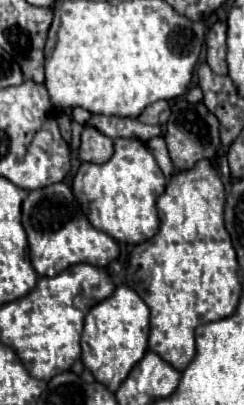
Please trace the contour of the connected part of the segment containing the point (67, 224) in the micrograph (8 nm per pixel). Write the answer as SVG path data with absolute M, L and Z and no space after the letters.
M54 183L30 191L22 203L22 225L28 235L32 267L40 277L56 277L66 267L76 263L90 263L106 269L120 255L118 243L104 231L98 231L90 225L66 183Z

